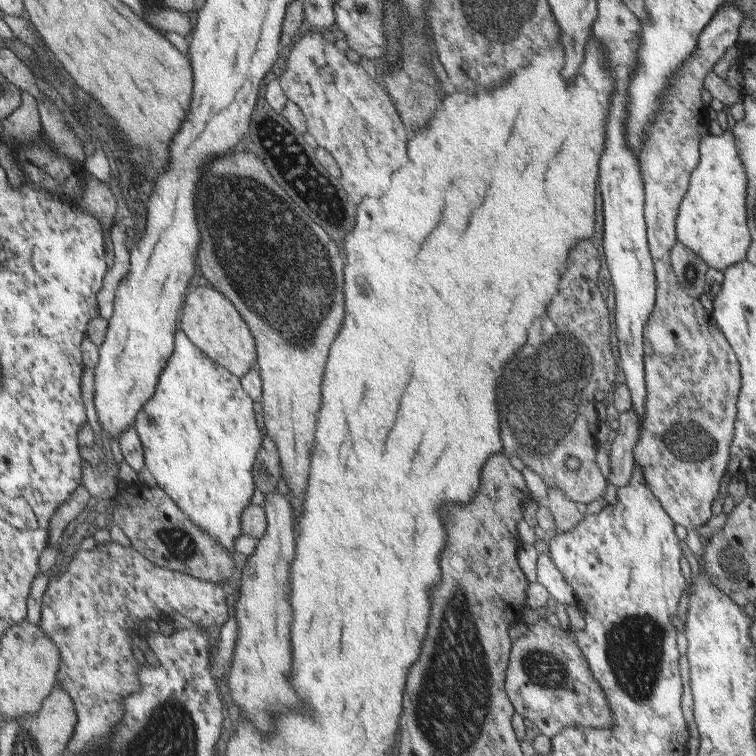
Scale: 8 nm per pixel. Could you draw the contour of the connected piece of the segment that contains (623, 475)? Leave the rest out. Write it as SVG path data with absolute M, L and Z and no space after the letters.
M633 409L619 415L618 430L611 442L608 454L611 470L608 481L616 489L625 486L629 482L634 469L632 452L640 433L639 422L638 414Z

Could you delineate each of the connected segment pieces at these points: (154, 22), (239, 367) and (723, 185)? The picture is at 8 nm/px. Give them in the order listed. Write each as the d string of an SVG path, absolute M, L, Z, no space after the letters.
M153 5L146 12L146 20L150 25L164 34L178 32L184 37L191 37L191 20L186 13L172 9L166 5Z
M210 285L191 288L186 296L181 330L213 360L243 378L258 366L256 337L237 307L220 290Z
M729 121L728 128L722 134L705 136L700 140L698 166L691 172L689 188L675 220L676 240L696 254L706 268L713 268L721 273L743 261L745 252L749 252L747 246L750 234L747 232L747 222L745 222L746 178L731 136L730 128L733 124L733 121Z

